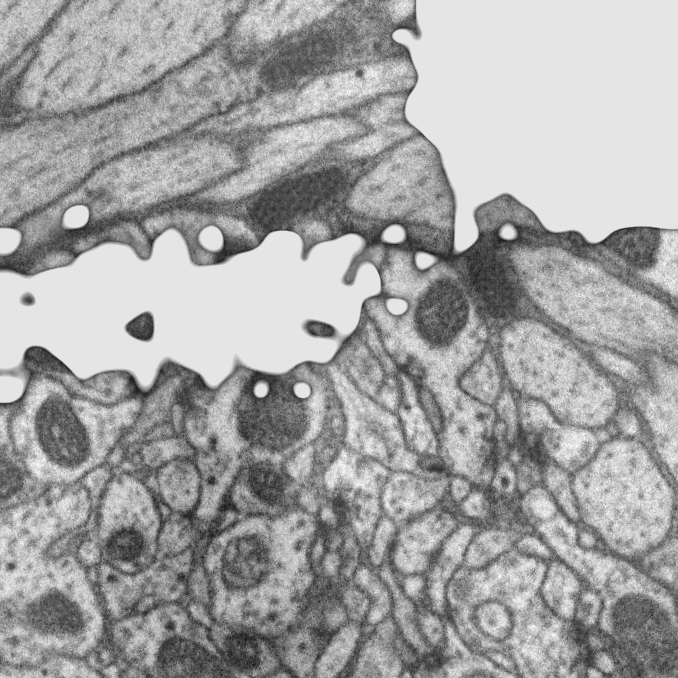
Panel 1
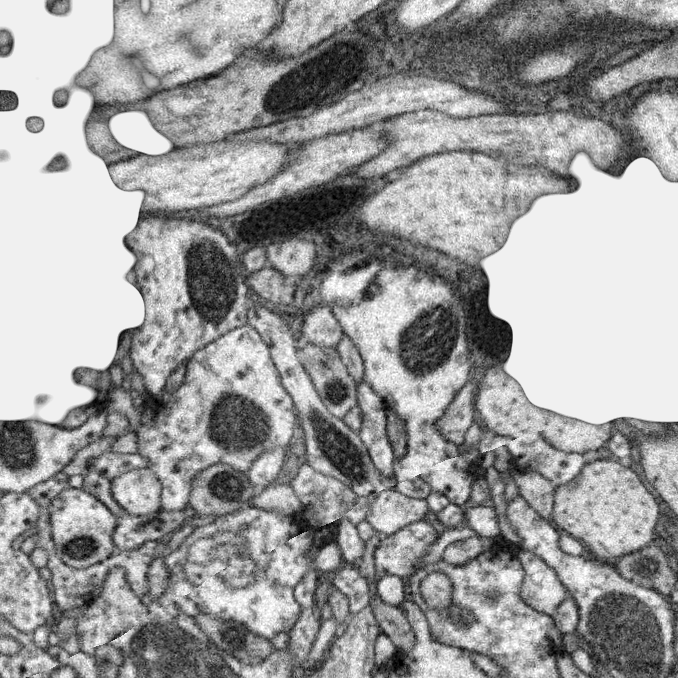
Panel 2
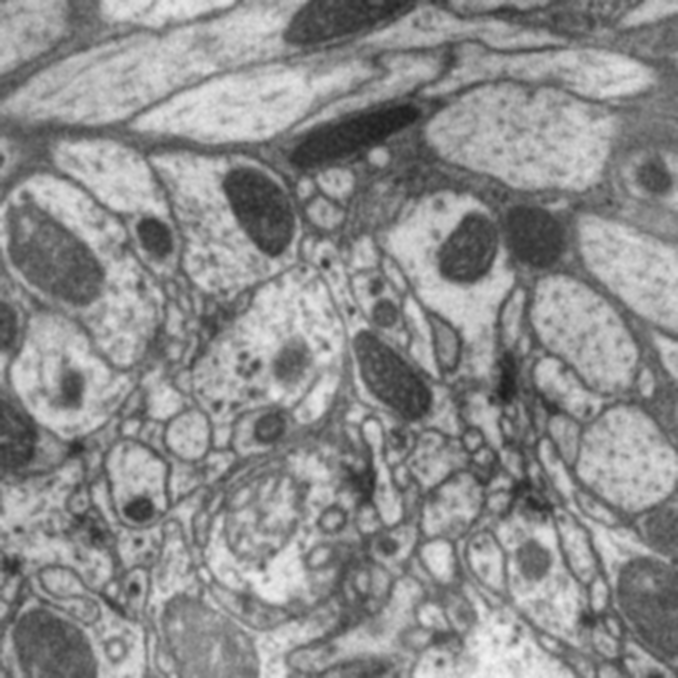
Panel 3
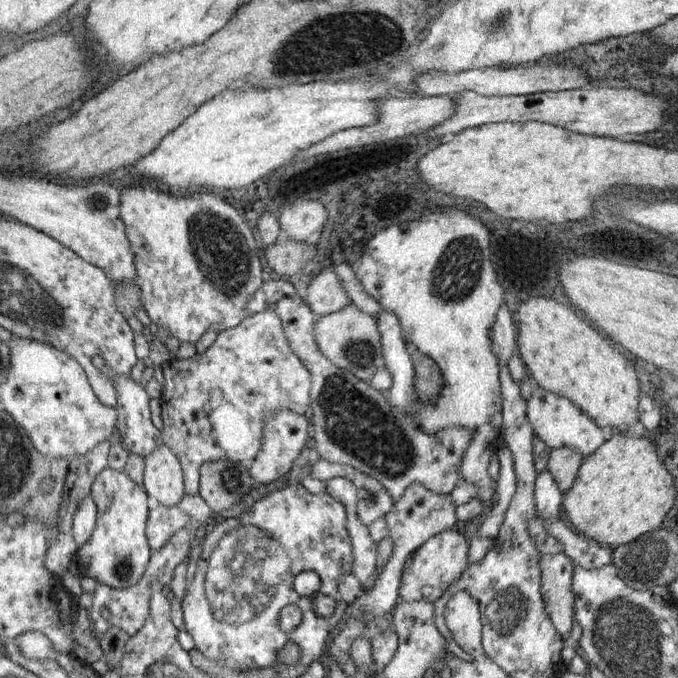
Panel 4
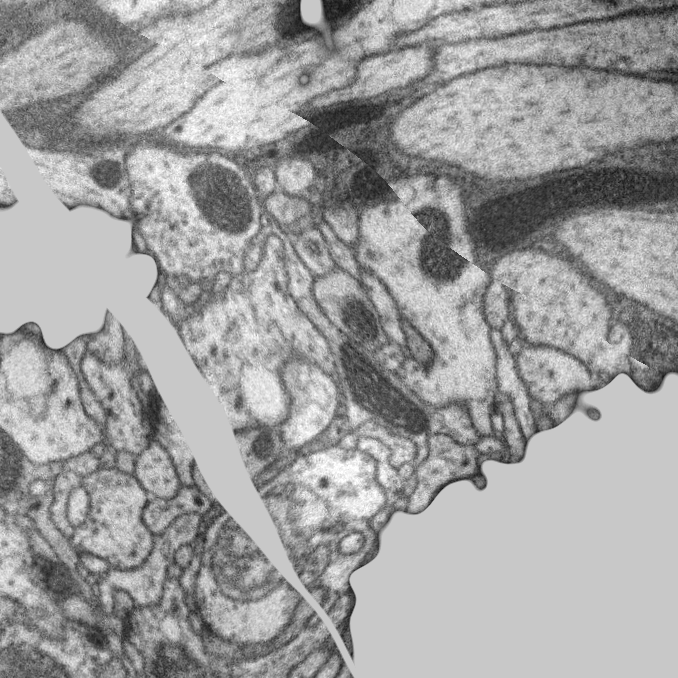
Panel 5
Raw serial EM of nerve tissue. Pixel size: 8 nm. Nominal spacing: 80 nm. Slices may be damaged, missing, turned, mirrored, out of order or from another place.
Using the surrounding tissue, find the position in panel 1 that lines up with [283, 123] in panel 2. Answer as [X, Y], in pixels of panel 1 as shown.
[281, 97]

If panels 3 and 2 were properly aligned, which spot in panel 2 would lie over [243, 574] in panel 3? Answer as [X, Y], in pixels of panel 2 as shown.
[229, 610]

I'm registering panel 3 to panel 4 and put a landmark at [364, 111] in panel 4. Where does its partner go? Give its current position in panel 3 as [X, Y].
[387, 66]

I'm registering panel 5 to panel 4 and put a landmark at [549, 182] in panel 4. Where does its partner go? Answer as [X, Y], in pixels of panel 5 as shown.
[532, 133]

